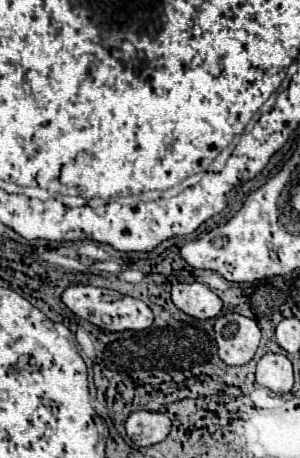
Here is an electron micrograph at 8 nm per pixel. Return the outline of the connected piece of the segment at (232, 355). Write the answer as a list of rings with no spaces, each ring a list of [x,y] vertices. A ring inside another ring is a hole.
[[[226,313],[216,319],[214,331],[218,355],[224,363],[244,365],[254,357],[256,347],[260,343],[256,321],[238,313]]]

